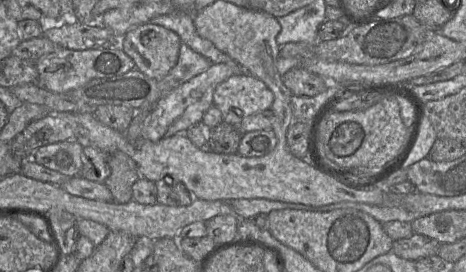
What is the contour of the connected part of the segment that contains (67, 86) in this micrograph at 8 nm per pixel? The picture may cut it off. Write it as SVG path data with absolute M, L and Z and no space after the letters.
M58 47L36 62L38 70L37 85L54 93L65 93L77 89L91 80L119 76L135 69L134 61L120 47L89 50L70 50Z

